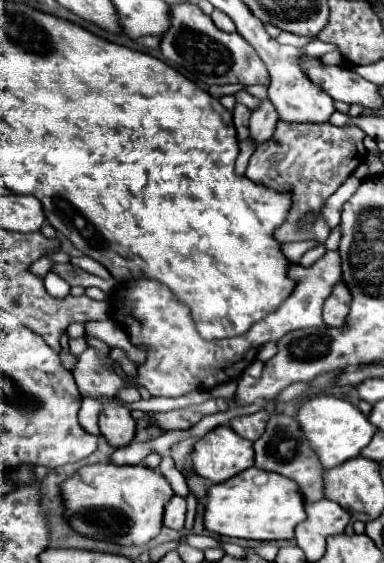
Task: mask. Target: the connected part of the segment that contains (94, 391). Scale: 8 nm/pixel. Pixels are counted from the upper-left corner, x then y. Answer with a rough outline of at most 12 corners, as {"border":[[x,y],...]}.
{"border":[[91,347],[73,377],[81,397],[113,397],[127,383]]}

